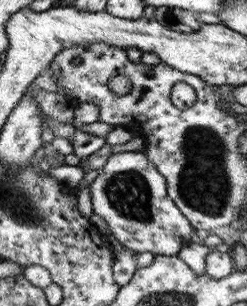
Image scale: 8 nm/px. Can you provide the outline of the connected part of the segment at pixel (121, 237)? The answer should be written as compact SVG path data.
M143 152L111 153L99 174L88 184L92 214L107 225L108 232L127 250L177 257L194 228L166 195L165 179Z

